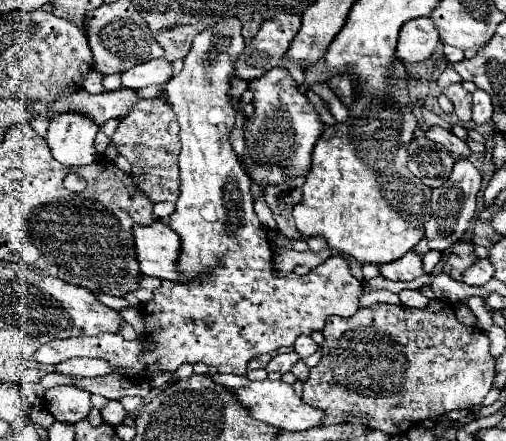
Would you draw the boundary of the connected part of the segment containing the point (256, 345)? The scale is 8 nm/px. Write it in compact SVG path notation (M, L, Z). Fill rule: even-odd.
M228 19L224 23L218 23L206 31L202 31L194 43L192 43L192 49L190 53L184 57L184 67L180 71L180 75L172 77L168 83L166 83L166 99L170 101L170 105L174 107L176 115L178 115L178 125L180 125L180 143L182 143L182 149L180 149L180 197L176 201L176 211L170 215L168 219L168 225L174 233L178 233L180 241L182 241L182 251L180 251L180 257L178 257L178 269L182 271L182 275L186 277L192 277L190 281L186 283L170 283L170 281L162 281L162 285L154 291L154 297L148 301L145 305L142 314L144 318L144 331L132 339L132 341L126 341L120 333L98 333L94 337L70 337L70 339L54 339L46 345L42 345L38 351L36 351L36 359L42 361L42 363L60 363L68 357L96 357L96 359L104 359L108 361L116 375L122 375L122 377L130 377L130 379L142 379L142 381L148 381L150 375L154 373L170 373L170 371L176 371L182 363L206 363L206 365L214 365L220 373L234 373L234 375L246 375L248 373L248 361L258 357L258 355L264 355L264 353L272 353L276 351L278 347L290 347L296 337L300 333L304 335L310 335L312 331L320 331L324 327L324 321L328 315L340 315L340 317L350 317L358 311L358 301L362 295L362 285L360 281L350 273L350 265L346 259L334 255L330 259L326 259L326 263L318 265L314 271L310 271L308 275L296 275L296 273L288 273L288 275L276 275L274 269L272 269L272 249L270 249L270 243L268 243L268 235L266 235L266 227L260 225L256 213L254 213L254 207L252 207L252 195L250 195L250 177L246 175L238 155L234 153L232 149L232 141L230 141L230 133L234 131L234 123L236 123L236 109L234 105L230 103L232 97L230 97L230 81L232 81L232 75L234 75L234 63L236 59L240 57L240 53L244 51L244 39L242 39L242 23L238 19ZM142 343L150 343L154 349L150 351L142 351Z

